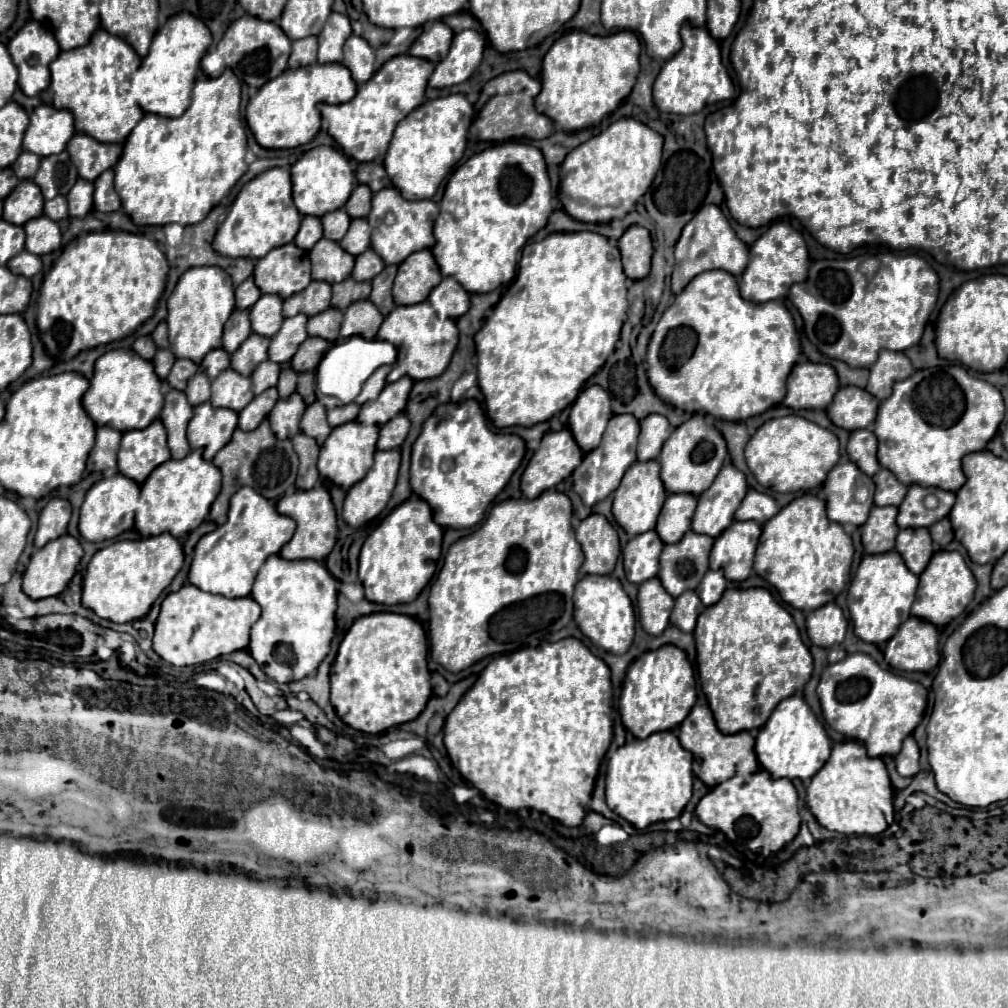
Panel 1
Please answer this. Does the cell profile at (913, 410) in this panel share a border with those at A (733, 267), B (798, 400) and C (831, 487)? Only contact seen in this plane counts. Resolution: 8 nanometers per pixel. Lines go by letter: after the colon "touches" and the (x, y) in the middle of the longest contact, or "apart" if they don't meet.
A: apart
B: apart
C: apart

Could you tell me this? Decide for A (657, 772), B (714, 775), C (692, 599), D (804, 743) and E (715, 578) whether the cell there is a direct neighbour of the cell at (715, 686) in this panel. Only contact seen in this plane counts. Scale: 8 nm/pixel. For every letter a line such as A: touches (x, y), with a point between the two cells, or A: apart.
A: apart
B: touches (718, 727)
C: touches (697, 619)
D: touches (775, 707)
E: touches (717, 601)

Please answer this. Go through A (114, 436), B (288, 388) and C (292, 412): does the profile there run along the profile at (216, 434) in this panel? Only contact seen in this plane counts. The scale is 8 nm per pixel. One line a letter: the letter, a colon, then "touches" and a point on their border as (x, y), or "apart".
A: apart
B: apart
C: apart

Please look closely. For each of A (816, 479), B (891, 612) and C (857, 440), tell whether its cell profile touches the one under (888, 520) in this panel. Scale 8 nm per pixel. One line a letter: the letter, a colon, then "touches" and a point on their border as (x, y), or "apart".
A: apart
B: touches (880, 553)
C: apart

